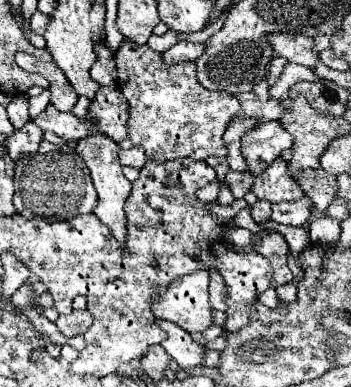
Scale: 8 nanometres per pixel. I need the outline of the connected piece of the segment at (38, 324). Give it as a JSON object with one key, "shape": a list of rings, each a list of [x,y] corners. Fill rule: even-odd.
{"shape":[[[18,308],[32,324],[32,328],[46,340],[54,342],[54,344],[72,344],[76,350],[82,350],[84,348],[84,338],[78,336],[78,338],[66,338],[64,334],[60,334],[60,330],[56,328],[54,322],[50,322],[46,316],[38,314],[36,310],[30,310],[30,308]]]}

